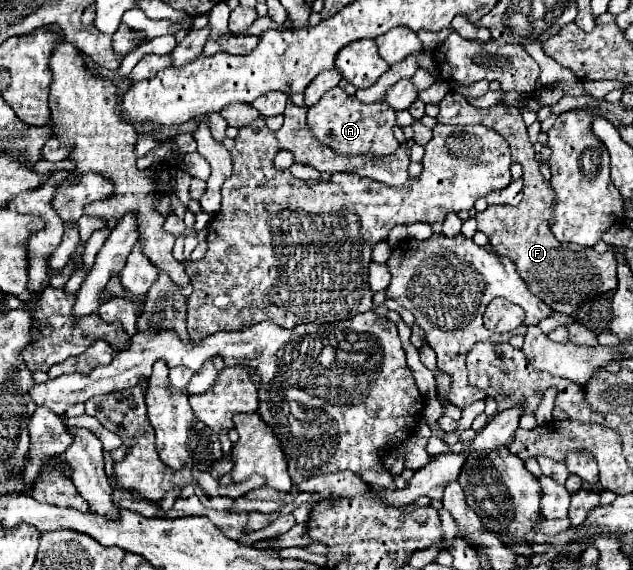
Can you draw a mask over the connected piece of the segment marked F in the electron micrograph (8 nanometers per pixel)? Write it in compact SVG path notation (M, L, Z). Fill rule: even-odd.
M448 93L440 101L440 113L438 123L444 125L486 125L494 131L498 131L512 149L512 161L520 163L524 167L524 199L518 207L510 205L490 205L486 211L476 213L478 231L482 231L488 239L494 251L498 255L508 257L516 263L518 275L526 281L528 289L538 295L548 307L552 307L558 313L570 315L580 303L590 299L596 291L606 293L616 289L616 257L612 251L606 251L604 255L596 253L594 249L582 249L582 247L562 247L558 239L554 239L548 219L550 219L550 203L554 201L554 193L550 189L550 183L540 175L536 161L536 153L532 149L532 143L526 133L526 125L522 119L522 113L514 105L498 103L488 109L476 109L468 103L466 97L458 93Z

